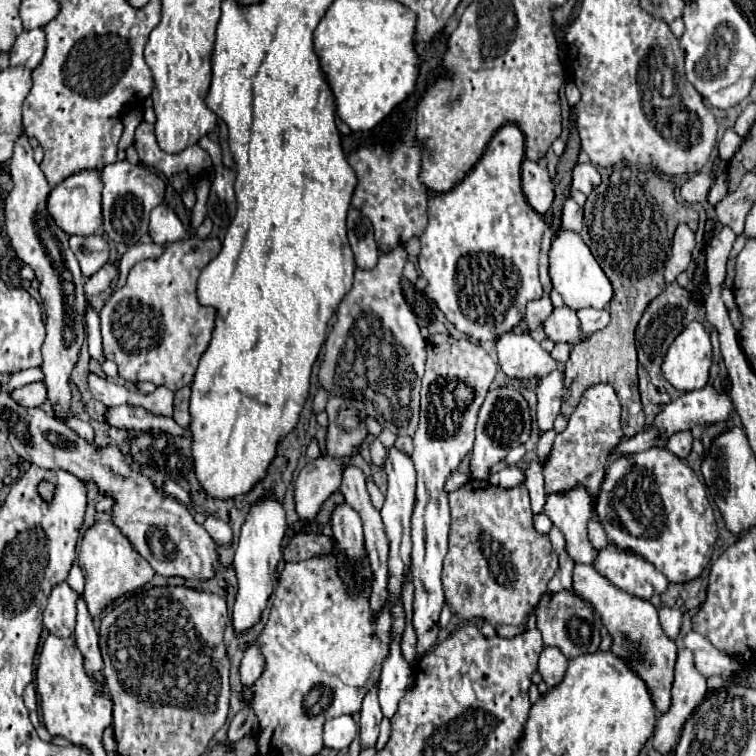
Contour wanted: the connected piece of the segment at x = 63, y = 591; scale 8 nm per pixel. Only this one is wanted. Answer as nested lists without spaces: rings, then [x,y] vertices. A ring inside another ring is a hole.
[[[67,581],[57,583],[51,593],[47,607],[43,611],[43,625],[59,637],[71,637],[75,629],[75,615],[77,615],[77,599],[79,593],[73,591]]]

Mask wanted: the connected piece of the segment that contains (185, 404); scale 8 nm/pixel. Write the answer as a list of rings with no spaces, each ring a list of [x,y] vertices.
[[[183,387],[175,393],[175,413],[173,413],[173,419],[187,427],[191,423],[191,415],[189,415],[189,397],[191,397],[191,389],[189,387]]]

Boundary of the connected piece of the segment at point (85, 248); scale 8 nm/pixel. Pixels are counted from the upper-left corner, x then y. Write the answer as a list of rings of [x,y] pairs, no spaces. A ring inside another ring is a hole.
[[[101,235],[69,237],[69,247],[79,259],[79,265],[85,277],[91,277],[93,273],[97,273],[109,259],[109,245]]]

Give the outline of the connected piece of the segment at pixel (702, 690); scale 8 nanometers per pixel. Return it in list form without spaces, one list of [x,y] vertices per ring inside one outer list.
[[[689,649],[679,651],[677,657],[677,665],[675,665],[675,681],[671,687],[671,707],[667,709],[667,713],[661,713],[657,725],[655,725],[655,735],[653,735],[653,749],[659,751],[661,755],[667,755],[675,749],[679,737],[681,737],[681,729],[685,725],[685,721],[689,719],[689,715],[695,711],[695,707],[707,697],[707,679],[703,679],[703,675],[699,675],[699,671],[695,671],[695,663],[693,663],[693,655]]]

